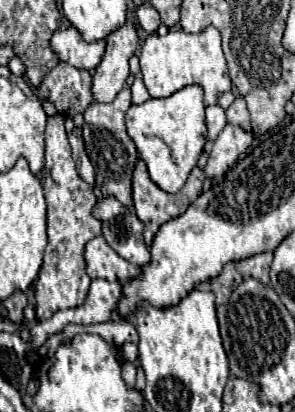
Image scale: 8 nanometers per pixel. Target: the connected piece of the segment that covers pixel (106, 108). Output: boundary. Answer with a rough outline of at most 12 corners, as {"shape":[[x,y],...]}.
{"shape":[[126,85],[84,111],[86,153],[104,197],[132,209],[138,161]]}

